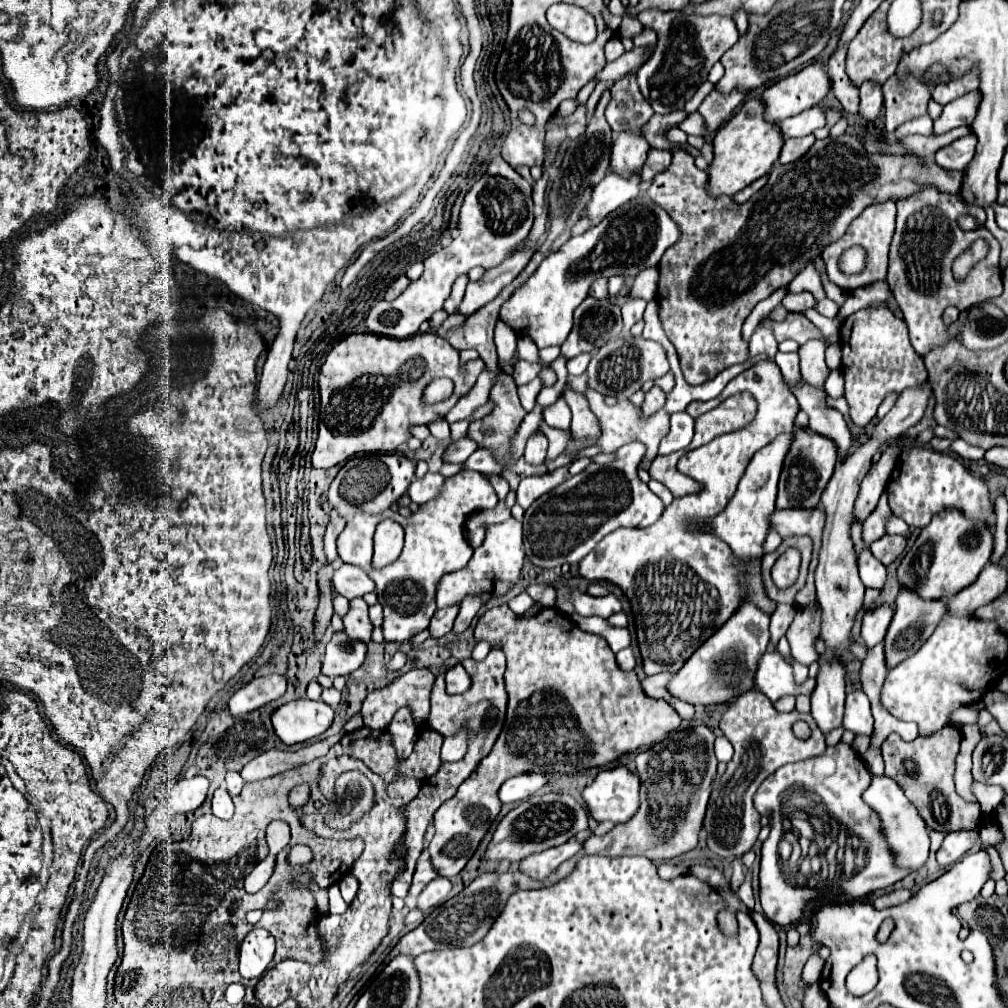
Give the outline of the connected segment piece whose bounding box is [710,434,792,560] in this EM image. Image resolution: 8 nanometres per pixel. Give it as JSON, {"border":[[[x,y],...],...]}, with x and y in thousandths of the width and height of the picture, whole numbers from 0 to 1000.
{"border":[[[774,431],[768,435],[768,438],[752,446],[752,450],[748,450],[748,454],[744,456],[732,480],[728,494],[704,518],[706,528],[710,528],[710,532],[714,532],[724,542],[732,556],[746,556],[746,554],[758,552],[756,540],[764,528],[764,510],[770,506],[768,498],[770,498],[770,488],[772,488],[772,472],[774,472],[776,458],[778,458],[784,438],[786,438],[786,431]]]}

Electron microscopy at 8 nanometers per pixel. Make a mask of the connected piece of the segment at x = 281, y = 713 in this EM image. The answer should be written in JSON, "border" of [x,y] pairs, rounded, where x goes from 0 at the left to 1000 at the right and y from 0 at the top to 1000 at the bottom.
{"border":[[[292,694],[270,708],[274,730],[290,740],[317,730],[329,718],[331,704],[319,694]]]}

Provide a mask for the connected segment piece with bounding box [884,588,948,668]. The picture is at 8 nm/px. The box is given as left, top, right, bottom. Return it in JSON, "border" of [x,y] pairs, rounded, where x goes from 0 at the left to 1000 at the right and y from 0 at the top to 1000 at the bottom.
{"border":[[[895,583],[889,593],[889,607],[887,607],[885,619],[883,619],[879,635],[877,635],[881,663],[893,659],[897,653],[901,653],[909,645],[913,645],[913,641],[925,631],[925,627],[929,625],[933,615],[938,611],[938,607],[940,607],[940,599],[937,599],[935,595],[929,595],[929,597],[913,595],[913,589],[903,589],[903,585]]]}

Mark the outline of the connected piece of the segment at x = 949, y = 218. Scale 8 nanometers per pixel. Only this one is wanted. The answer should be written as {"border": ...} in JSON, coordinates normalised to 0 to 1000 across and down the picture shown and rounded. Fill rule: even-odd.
{"border":[[[917,183],[909,192],[893,196],[889,200],[891,216],[889,230],[883,244],[883,264],[879,280],[887,288],[887,296],[897,312],[897,319],[903,327],[903,339],[907,347],[917,353],[925,343],[937,341],[940,337],[938,321],[935,319],[935,310],[940,304],[962,306],[978,296],[988,296],[994,292],[994,268],[992,268],[992,242],[976,224],[978,210],[972,204],[956,200],[956,196],[940,190],[929,188],[925,183]],[[952,212],[964,212],[974,222],[972,228],[954,230],[948,222]],[[974,236],[980,242],[980,252],[974,260],[968,260],[956,278],[948,278],[944,272],[944,260],[956,252],[966,238]]]}

